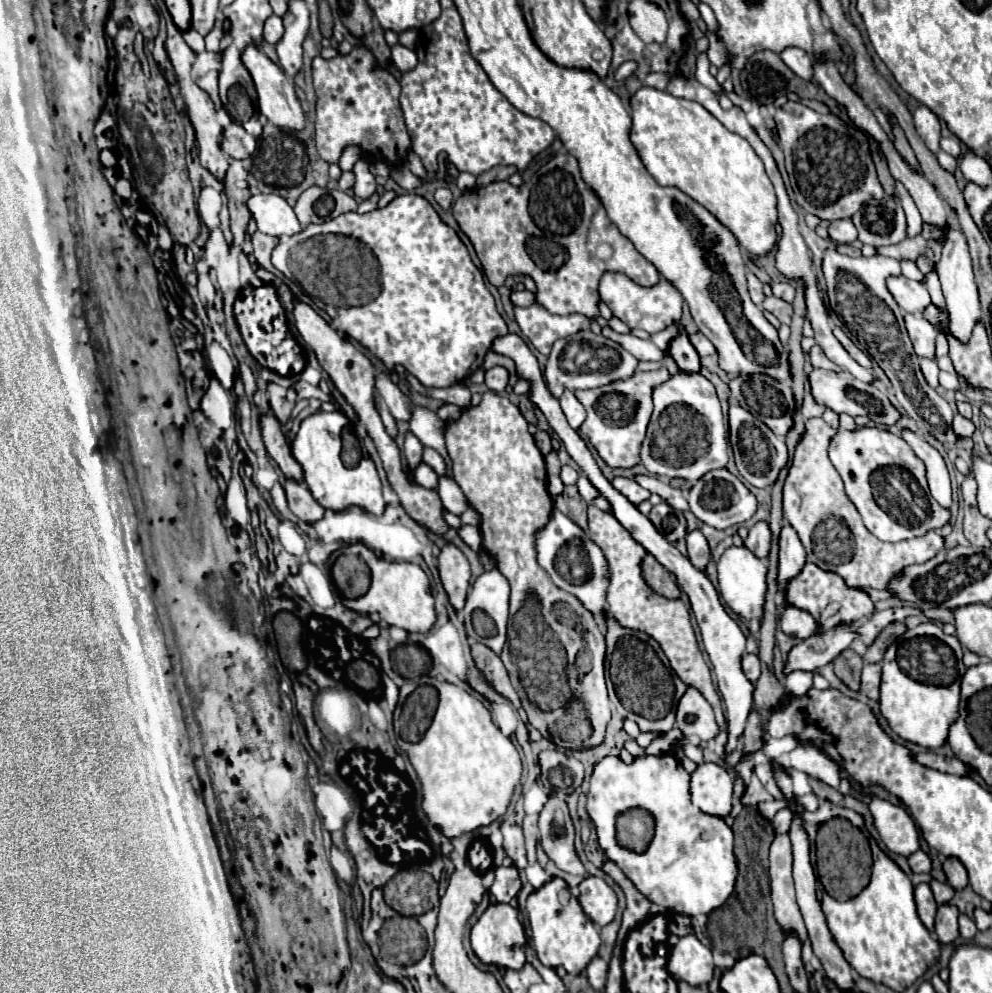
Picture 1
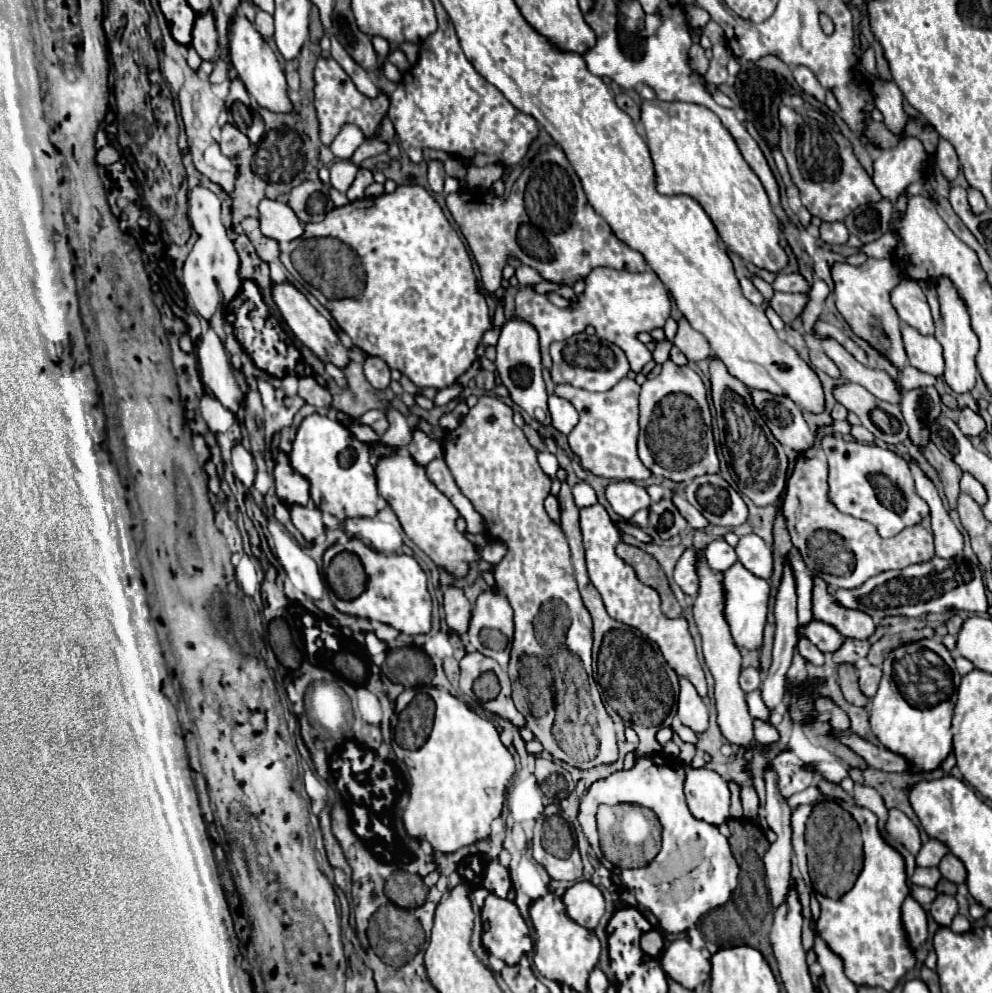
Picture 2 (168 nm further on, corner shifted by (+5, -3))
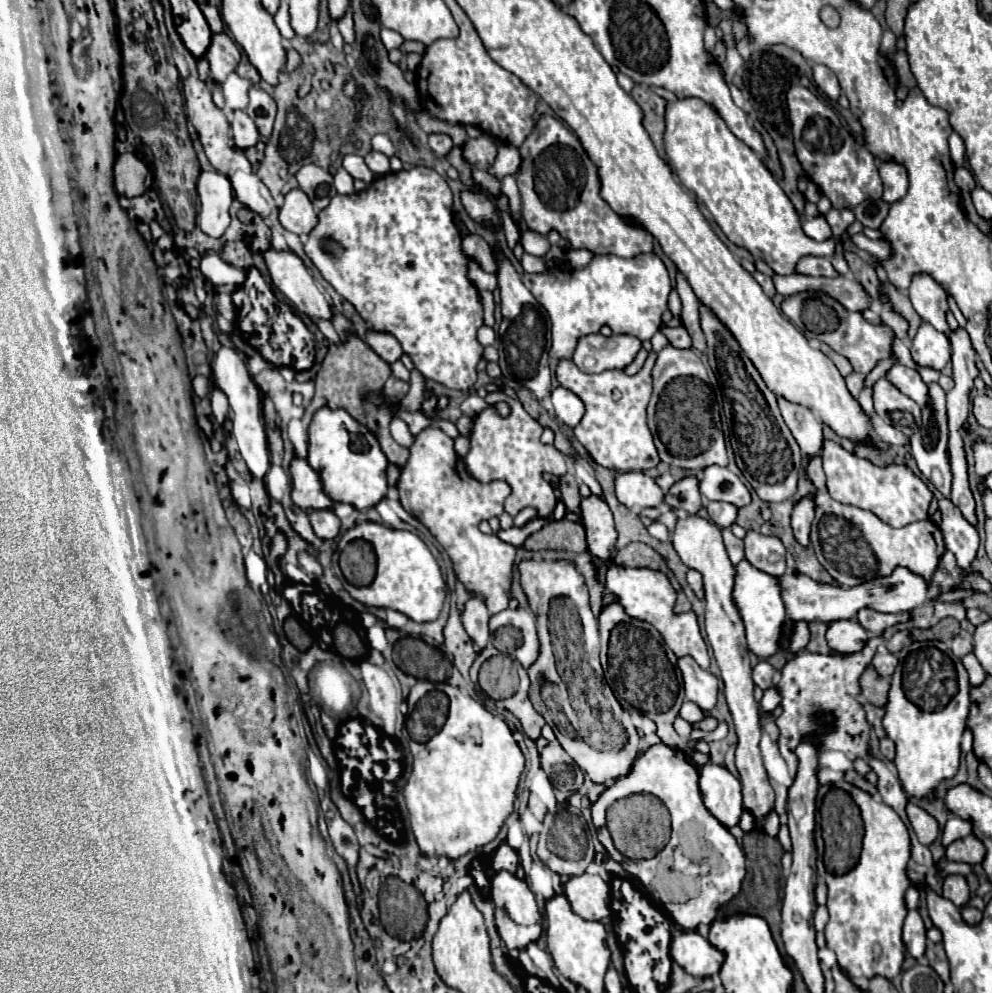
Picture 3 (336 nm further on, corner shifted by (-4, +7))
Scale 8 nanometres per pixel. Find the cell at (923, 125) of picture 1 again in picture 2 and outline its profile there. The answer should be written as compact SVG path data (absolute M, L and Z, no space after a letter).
M906 135L896 147L878 151L874 157L874 185L882 197L896 201L896 197L914 181L922 179L928 169L928 153L918 137Z

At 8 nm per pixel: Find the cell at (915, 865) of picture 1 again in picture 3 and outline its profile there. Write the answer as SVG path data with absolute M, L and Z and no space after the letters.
M957 815L949 817L945 829L943 829L943 845L949 845L961 837L967 837L973 831L973 821L971 819L961 819Z

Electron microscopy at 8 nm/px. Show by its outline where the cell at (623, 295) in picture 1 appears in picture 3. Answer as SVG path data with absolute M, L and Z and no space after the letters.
M643 253L631 259L623 259L617 255L595 255L583 269L573 269L571 265L557 265L543 273L525 273L523 285L533 293L533 297L545 307L551 319L551 349L549 357L571 359L577 347L577 341L585 335L599 333L603 325L609 325L615 335L633 335L641 341L653 337L653 333L661 327L661 315L667 309L667 295L671 291L671 279L663 265L663 261L655 253Z

